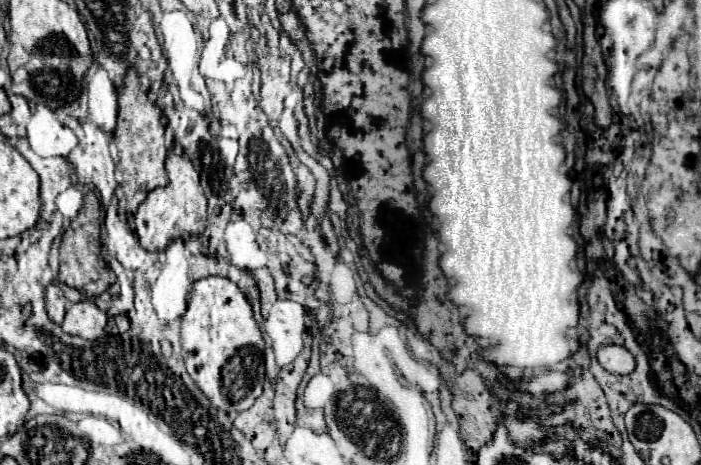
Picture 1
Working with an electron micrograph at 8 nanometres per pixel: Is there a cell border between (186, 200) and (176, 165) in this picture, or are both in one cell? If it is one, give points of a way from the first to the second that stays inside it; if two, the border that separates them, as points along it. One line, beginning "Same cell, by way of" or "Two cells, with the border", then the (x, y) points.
Same cell, by way of (184, 199)

